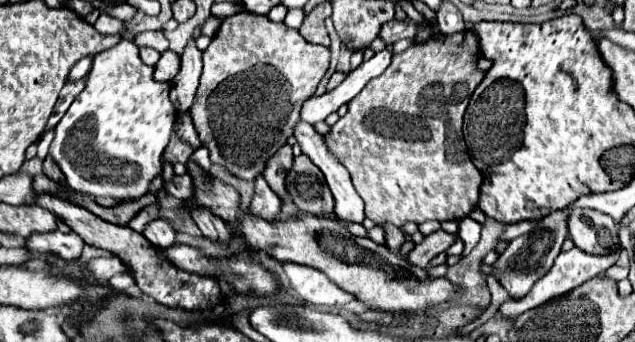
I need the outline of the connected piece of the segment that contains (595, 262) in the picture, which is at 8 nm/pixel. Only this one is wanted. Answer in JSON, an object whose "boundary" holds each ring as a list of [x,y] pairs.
{"boundary":[[[573,247],[571,251],[559,253],[553,269],[549,269],[547,275],[543,275],[543,277],[533,285],[533,289],[529,291],[529,295],[527,295],[525,299],[521,299],[521,301],[511,301],[511,299],[507,299],[505,303],[501,303],[499,313],[501,313],[505,319],[515,319],[519,313],[523,313],[523,311],[527,311],[527,309],[535,309],[535,307],[539,307],[539,305],[543,305],[543,303],[547,303],[547,301],[551,301],[551,299],[555,299],[555,297],[561,297],[561,295],[573,291],[573,289],[579,287],[581,283],[597,277],[599,273],[603,273],[605,269],[609,269],[609,267],[617,261],[617,257],[619,257],[619,253],[613,253],[613,255],[607,255],[607,257],[603,257],[603,255],[587,255],[587,253],[583,253],[581,249],[577,249],[577,247]]]}

